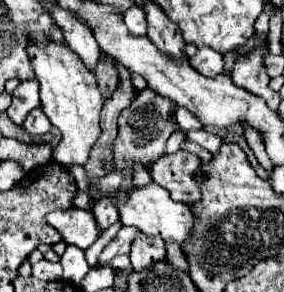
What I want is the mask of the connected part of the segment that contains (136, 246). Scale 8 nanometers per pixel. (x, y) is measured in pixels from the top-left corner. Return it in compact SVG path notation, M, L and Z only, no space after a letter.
M139 233L131 243L129 259L135 271L151 269L151 263L165 259L165 241L161 241L159 237Z

